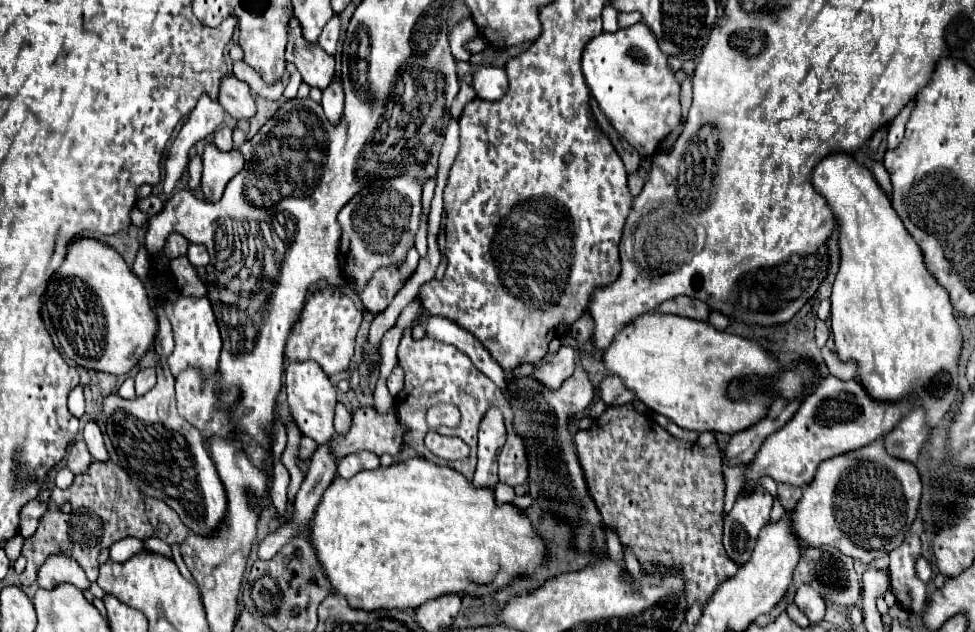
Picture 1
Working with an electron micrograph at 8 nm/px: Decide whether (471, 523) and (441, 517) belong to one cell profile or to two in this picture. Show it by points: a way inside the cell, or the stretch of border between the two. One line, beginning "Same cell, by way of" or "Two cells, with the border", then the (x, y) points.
Same cell, by way of (456, 519)

